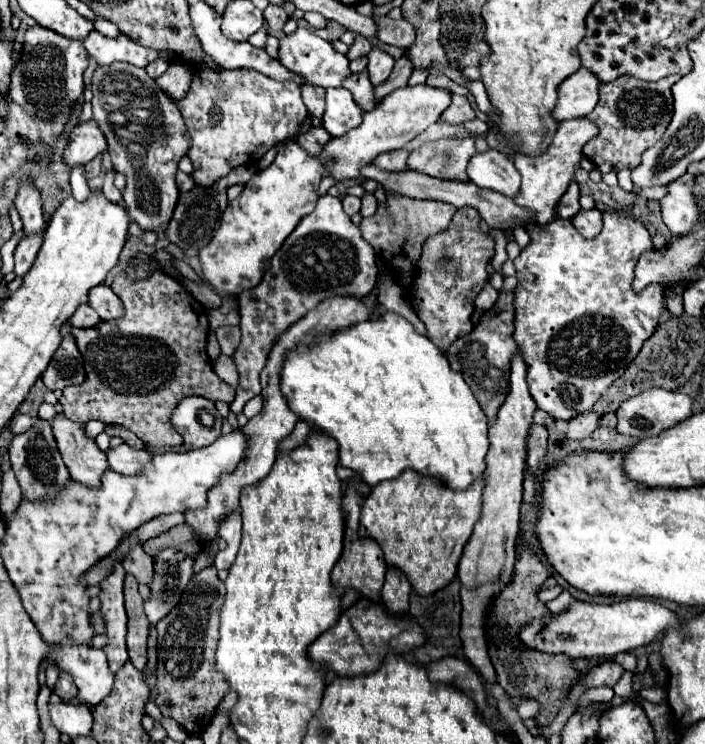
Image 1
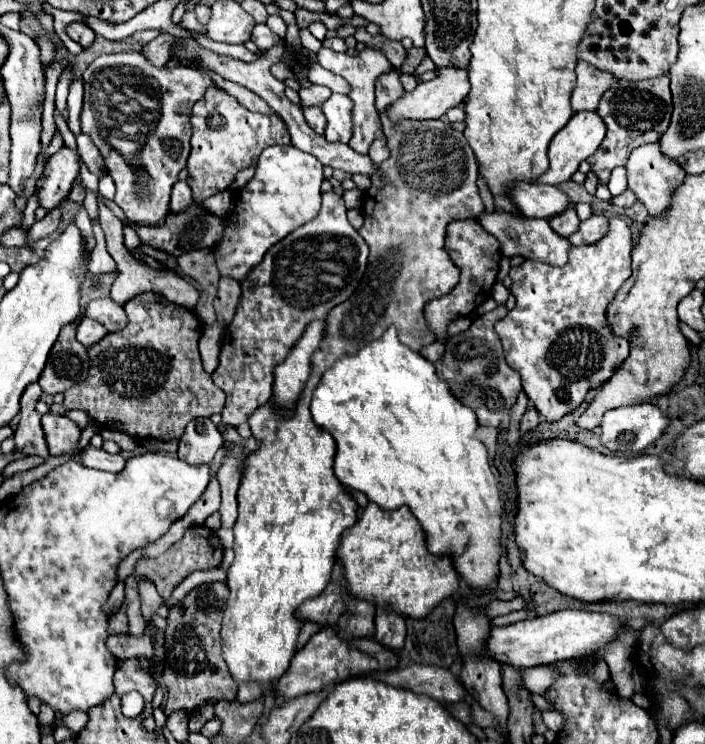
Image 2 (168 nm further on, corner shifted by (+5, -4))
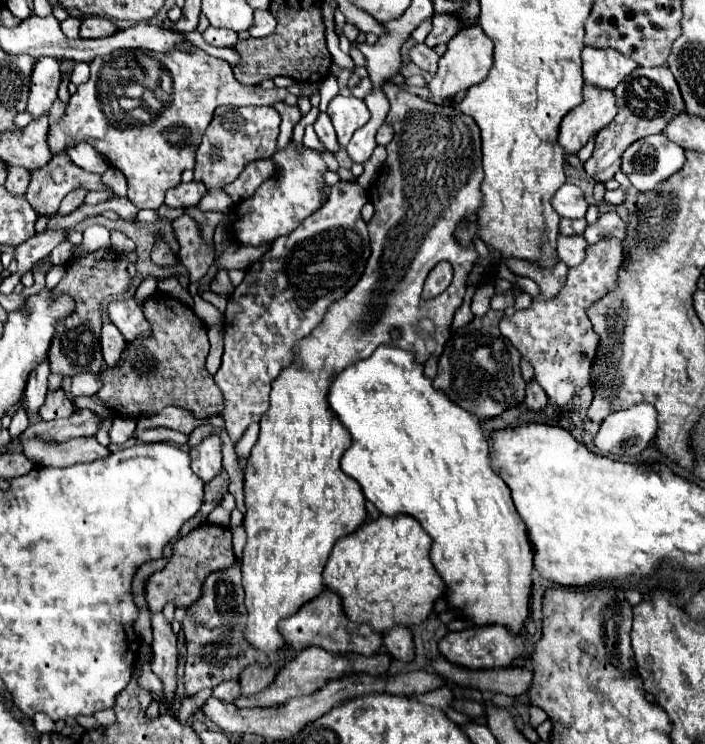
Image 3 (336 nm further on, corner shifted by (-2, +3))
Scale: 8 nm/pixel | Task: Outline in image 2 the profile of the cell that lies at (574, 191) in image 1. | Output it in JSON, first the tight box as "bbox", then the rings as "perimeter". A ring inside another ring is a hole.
{"bbox":[548,208,580,238],"perimeter":[[[568,208],[568,210],[562,212],[560,216],[554,216],[552,220],[548,220],[548,224],[550,224],[550,228],[552,228],[556,234],[568,238],[570,234],[574,234],[574,232],[578,230],[580,218],[576,216],[576,210],[574,210],[574,208]]]}

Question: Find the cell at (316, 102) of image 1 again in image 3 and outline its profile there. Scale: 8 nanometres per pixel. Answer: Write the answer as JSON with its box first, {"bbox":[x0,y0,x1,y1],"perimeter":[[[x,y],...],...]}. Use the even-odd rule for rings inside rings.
{"bbox":[315,113,339,153],"perimeter":[[[319,113],[317,121],[315,121],[315,133],[317,137],[323,141],[325,149],[329,153],[337,153],[339,151],[339,143],[337,143],[337,135],[335,135],[335,129],[333,129],[333,123],[329,119],[327,113]]]}

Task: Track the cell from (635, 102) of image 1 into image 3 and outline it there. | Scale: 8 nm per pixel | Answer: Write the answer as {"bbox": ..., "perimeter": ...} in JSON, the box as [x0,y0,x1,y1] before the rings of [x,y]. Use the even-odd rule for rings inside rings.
{"bbox":[583,67,685,183],"perimeter":[[[637,67],[635,73],[631,73],[627,81],[621,81],[613,93],[617,99],[619,113],[615,115],[615,119],[607,129],[601,129],[597,133],[593,155],[589,157],[589,161],[583,163],[587,175],[599,183],[613,179],[613,175],[621,169],[621,155],[631,143],[647,135],[661,133],[667,127],[667,121],[671,121],[671,117],[685,111],[677,81],[669,71],[669,67],[653,67],[653,69]]]}

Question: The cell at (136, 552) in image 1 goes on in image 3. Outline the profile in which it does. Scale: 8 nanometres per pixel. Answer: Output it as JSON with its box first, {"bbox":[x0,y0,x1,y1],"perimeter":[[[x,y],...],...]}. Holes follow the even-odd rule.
{"bbox":[151,613,177,705],"perimeter":[[[151,613],[151,625],[153,625],[151,669],[163,681],[167,705],[171,705],[173,697],[175,697],[175,689],[177,689],[177,675],[175,675],[175,667],[177,667],[177,647],[175,647],[175,643],[177,643],[177,637],[171,629],[171,623],[167,623],[163,613]]]}

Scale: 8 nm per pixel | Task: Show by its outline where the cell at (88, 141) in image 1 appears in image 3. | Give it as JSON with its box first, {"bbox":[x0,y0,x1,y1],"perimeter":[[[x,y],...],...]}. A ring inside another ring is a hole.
{"bbox":[27,155,115,215],"perimeter":[[[69,155],[53,157],[43,169],[31,173],[31,183],[27,187],[27,201],[39,215],[55,215],[61,199],[81,187],[81,183],[91,183],[91,191],[105,191],[109,199],[115,195],[109,187],[101,183],[101,175],[83,171],[77,167]]]}

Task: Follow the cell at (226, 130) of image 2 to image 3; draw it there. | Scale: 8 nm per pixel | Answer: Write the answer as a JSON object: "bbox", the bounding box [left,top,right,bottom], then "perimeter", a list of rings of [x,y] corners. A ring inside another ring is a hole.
{"bbox":[195,107,281,189],"perimeter":[[[219,107],[213,113],[199,151],[195,155],[195,181],[205,183],[207,189],[223,189],[233,183],[249,161],[269,159],[277,149],[281,117],[273,107]]]}

